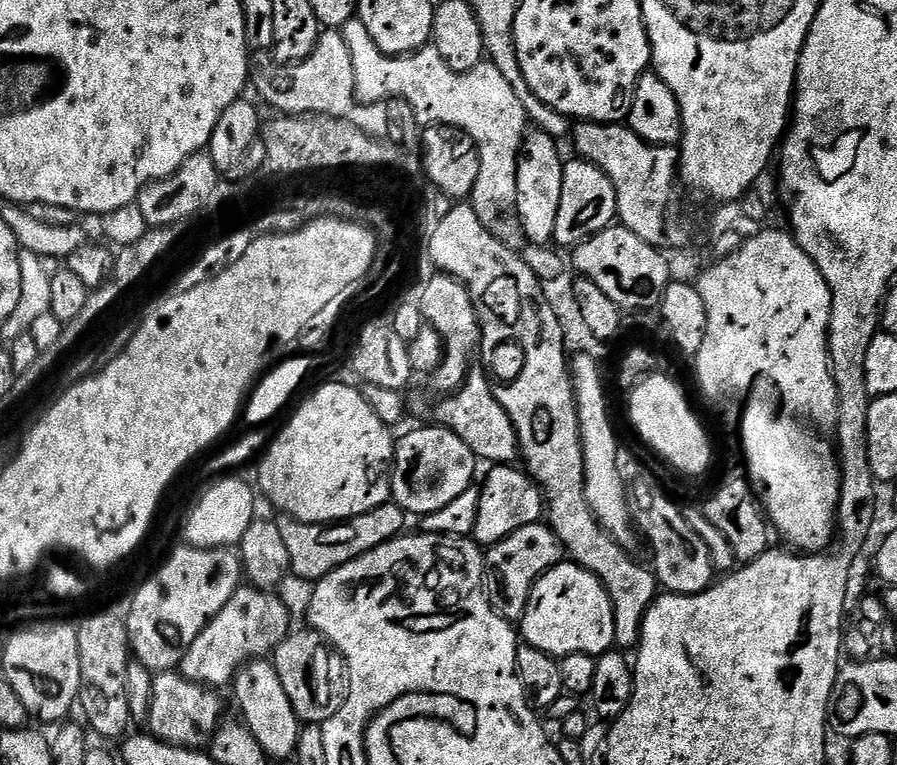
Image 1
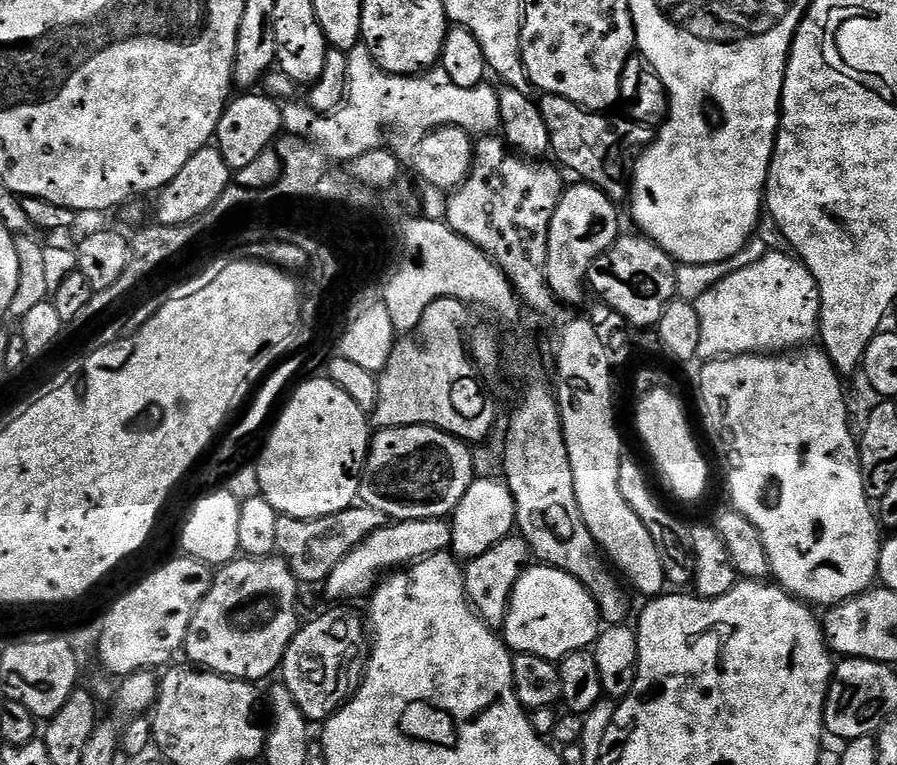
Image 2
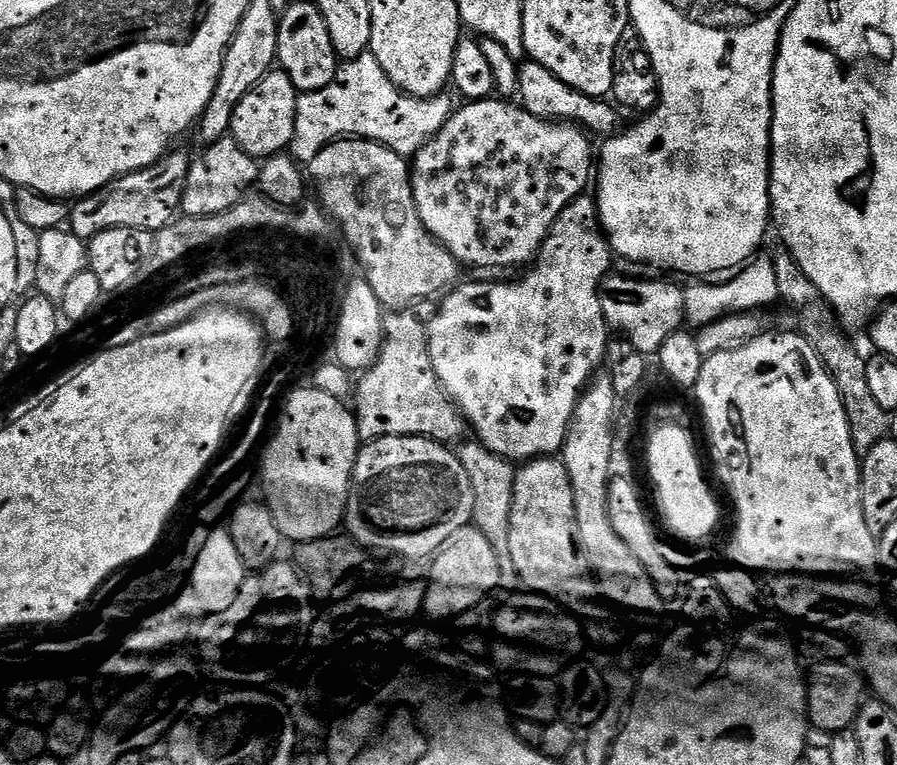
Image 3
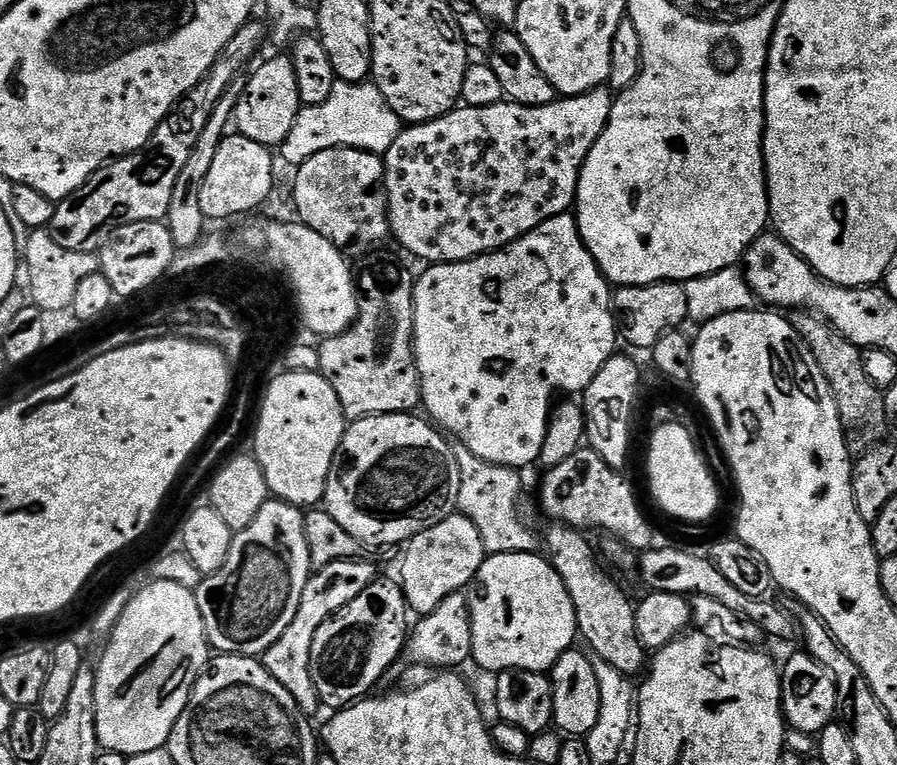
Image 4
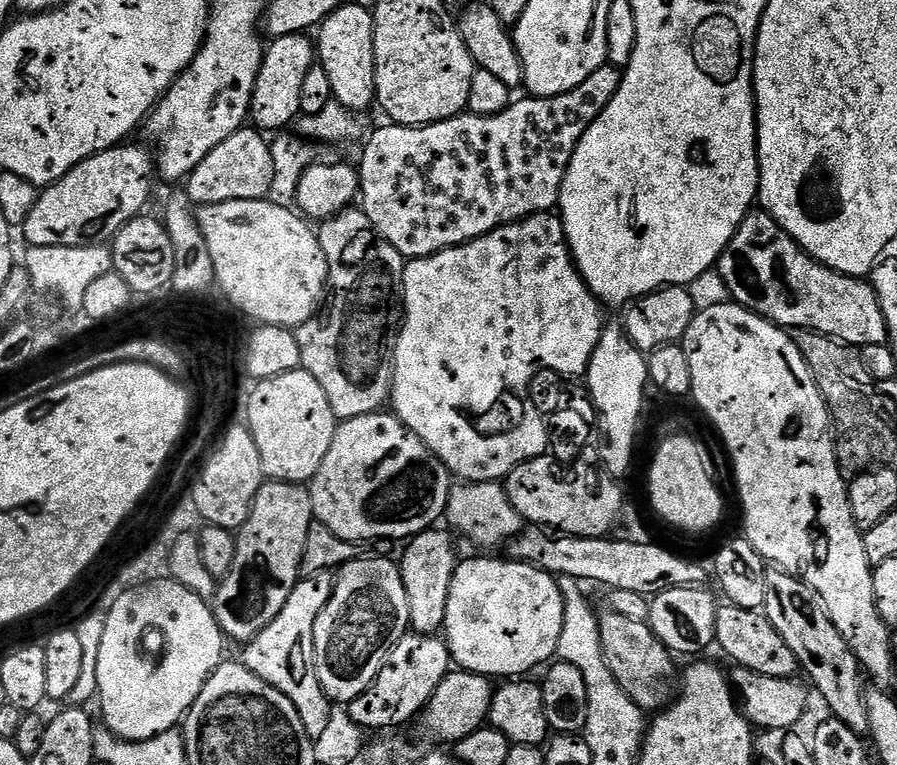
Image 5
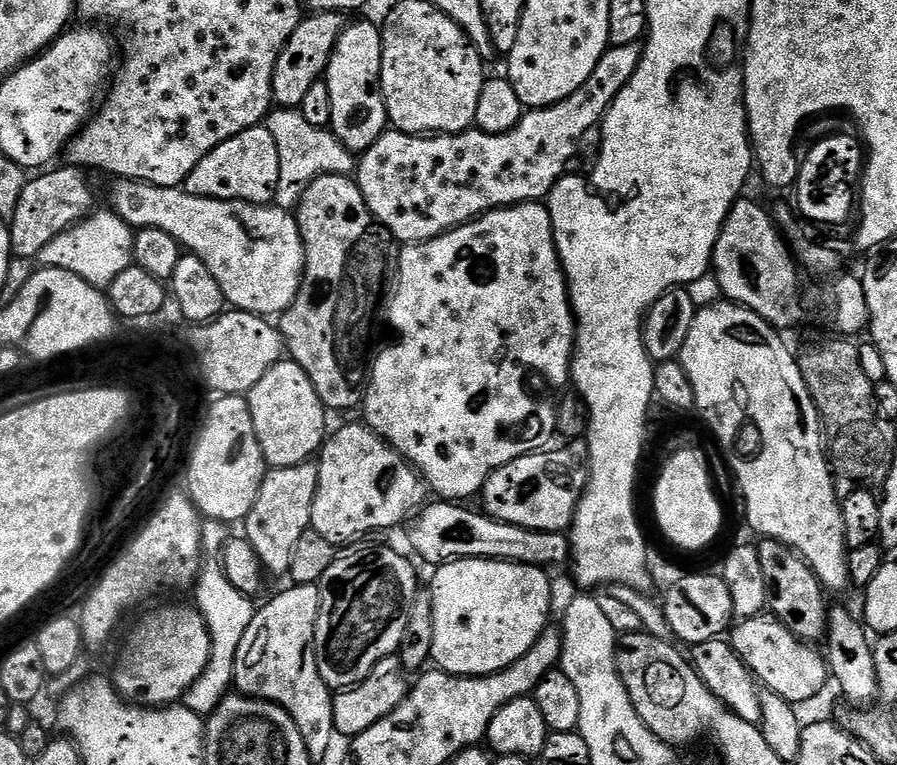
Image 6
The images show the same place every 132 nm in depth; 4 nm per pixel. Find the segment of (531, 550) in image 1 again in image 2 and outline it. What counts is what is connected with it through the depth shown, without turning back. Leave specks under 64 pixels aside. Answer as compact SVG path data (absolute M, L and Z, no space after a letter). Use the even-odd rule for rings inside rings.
M513 534L502 542L490 546L490 550L486 550L486 554L478 554L478 558L469 560L463 565L464 592L468 596L468 602L475 610L476 615L489 628L500 630L500 627L505 627L508 608L512 604L514 593L517 591L522 577L525 575L523 572L528 560L530 561L530 553L524 537Z

